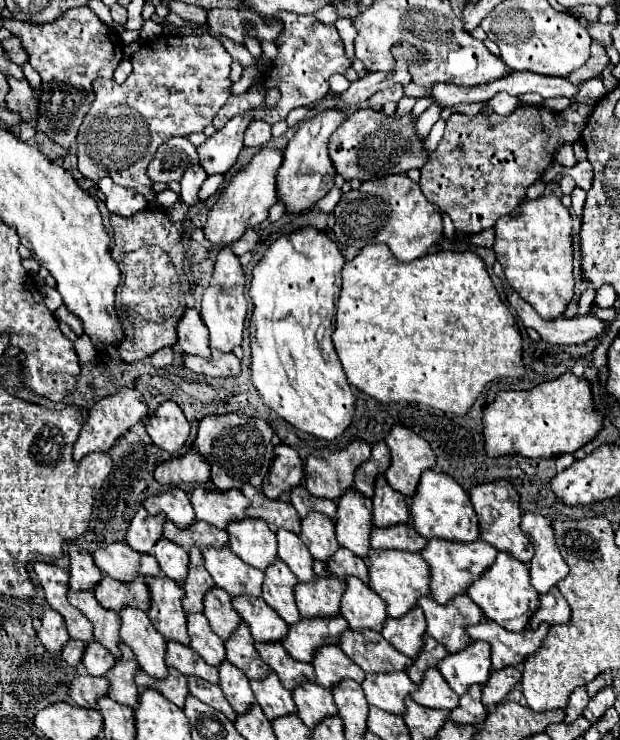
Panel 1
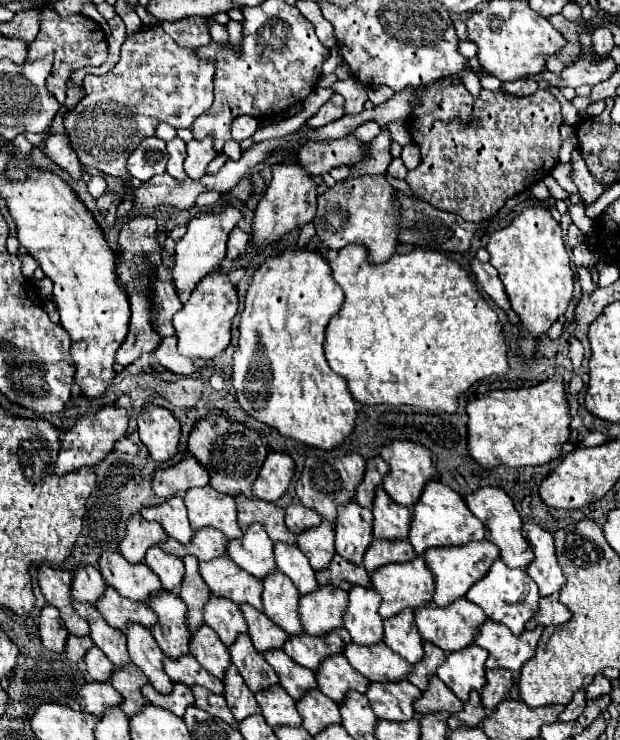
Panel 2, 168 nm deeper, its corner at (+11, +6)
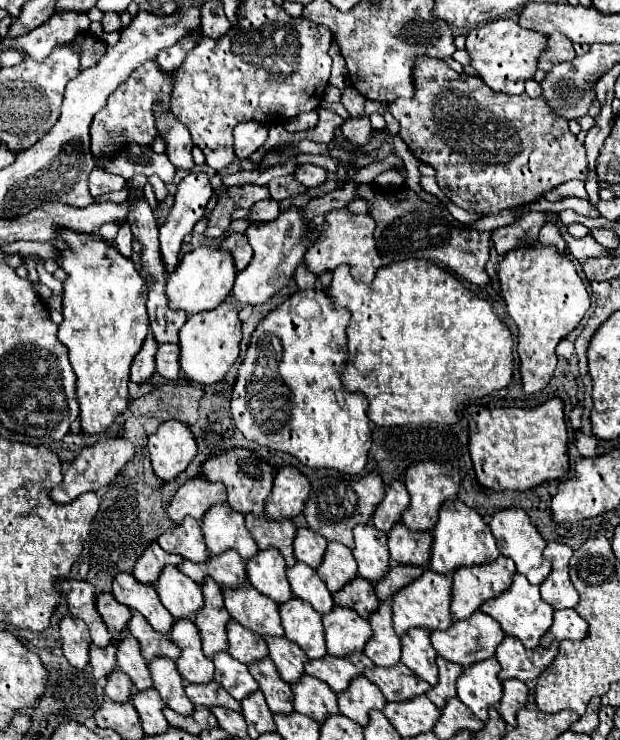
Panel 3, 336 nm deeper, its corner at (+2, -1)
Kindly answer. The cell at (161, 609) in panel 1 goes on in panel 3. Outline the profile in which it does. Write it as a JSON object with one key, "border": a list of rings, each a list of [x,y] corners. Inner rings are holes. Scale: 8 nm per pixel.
{"border":[[[178,619],[170,629],[170,639],[182,649],[176,665],[188,683],[208,683],[214,675],[214,663],[202,653],[200,631],[192,619]]]}

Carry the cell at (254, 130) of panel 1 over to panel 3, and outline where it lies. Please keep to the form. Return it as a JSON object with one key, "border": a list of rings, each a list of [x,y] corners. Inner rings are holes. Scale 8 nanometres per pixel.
{"border":[[[238,123],[234,129],[234,151],[238,159],[248,159],[254,151],[258,151],[268,137],[268,129],[262,123]]]}

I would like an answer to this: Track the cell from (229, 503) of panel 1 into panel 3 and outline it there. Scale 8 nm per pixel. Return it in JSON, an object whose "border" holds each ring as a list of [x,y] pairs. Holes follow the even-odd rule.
{"border":[[[228,503],[214,505],[214,509],[202,517],[202,533],[210,555],[218,555],[226,549],[236,549],[240,557],[248,561],[258,551],[256,541],[244,525],[244,515],[230,509]]]}

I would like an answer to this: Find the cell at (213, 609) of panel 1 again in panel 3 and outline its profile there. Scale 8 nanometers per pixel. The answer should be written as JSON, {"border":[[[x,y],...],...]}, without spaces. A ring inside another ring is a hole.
{"border":[[[228,621],[228,653],[238,659],[240,663],[252,663],[268,655],[268,647],[258,633],[250,633],[250,629],[242,629],[242,625]]]}

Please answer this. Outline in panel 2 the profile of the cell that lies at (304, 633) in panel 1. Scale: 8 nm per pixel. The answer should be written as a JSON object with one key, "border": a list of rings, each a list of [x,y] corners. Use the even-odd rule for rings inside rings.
{"border":[[[341,628],[341,630],[333,630],[333,634],[325,634],[325,638],[313,638],[309,634],[293,636],[285,642],[283,650],[293,662],[317,672],[321,662],[327,656],[341,654],[347,642],[351,642],[349,632]]]}

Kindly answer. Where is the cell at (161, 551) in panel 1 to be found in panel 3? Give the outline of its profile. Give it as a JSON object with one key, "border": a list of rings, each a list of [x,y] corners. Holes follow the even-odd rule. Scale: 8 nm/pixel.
{"border":[[[166,565],[166,569],[162,569],[156,591],[162,605],[174,615],[174,619],[194,617],[194,613],[204,605],[200,585],[190,581],[190,577],[180,573],[180,569],[174,565]]]}

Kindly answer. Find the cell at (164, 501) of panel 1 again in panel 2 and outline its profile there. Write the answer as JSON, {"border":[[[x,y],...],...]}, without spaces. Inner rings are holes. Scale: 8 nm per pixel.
{"border":[[[169,498],[169,502],[161,502],[159,506],[145,508],[141,510],[141,516],[147,522],[159,522],[167,532],[167,536],[175,538],[181,544],[189,544],[193,536],[183,498]]]}

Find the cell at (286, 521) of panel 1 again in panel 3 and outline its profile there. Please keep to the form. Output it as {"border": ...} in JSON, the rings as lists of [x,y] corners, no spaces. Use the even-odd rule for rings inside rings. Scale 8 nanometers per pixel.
{"border":[[[248,513],[246,515],[246,527],[252,533],[252,537],[260,549],[276,547],[284,555],[288,567],[292,567],[296,563],[296,557],[292,553],[292,541],[294,541],[296,525],[292,521],[270,521],[264,515],[254,517],[254,513]]]}

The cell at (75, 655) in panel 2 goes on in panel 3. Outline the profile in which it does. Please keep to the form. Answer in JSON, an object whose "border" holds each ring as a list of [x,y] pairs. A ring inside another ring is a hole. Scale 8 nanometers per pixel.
{"border":[[[110,643],[108,647],[90,645],[90,667],[96,679],[106,677],[116,667],[116,645]]]}

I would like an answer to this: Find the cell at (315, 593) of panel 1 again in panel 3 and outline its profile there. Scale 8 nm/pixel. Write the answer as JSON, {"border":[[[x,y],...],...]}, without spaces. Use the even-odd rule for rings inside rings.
{"border":[[[336,605],[324,621],[324,633],[326,633],[326,647],[330,655],[350,655],[352,651],[362,651],[364,643],[370,639],[372,629],[368,619],[358,617],[352,609]]]}

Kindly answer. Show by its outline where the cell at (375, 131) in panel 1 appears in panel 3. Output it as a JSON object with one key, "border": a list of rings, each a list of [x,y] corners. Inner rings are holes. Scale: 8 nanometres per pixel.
{"border":[[[300,165],[298,169],[296,169],[296,179],[300,181],[300,183],[304,183],[306,187],[318,187],[318,185],[322,185],[324,181],[326,181],[326,177],[328,177],[328,171],[324,169],[324,167],[318,167],[318,165]]]}

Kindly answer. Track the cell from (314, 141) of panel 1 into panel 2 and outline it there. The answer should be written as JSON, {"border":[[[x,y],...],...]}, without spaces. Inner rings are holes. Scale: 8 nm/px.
{"border":[[[297,162],[291,166],[275,164],[273,180],[267,186],[265,196],[259,200],[257,208],[253,210],[251,246],[259,252],[261,248],[279,242],[285,234],[303,228],[305,224],[313,222],[315,208],[317,208],[317,184],[313,182],[313,178]]]}

